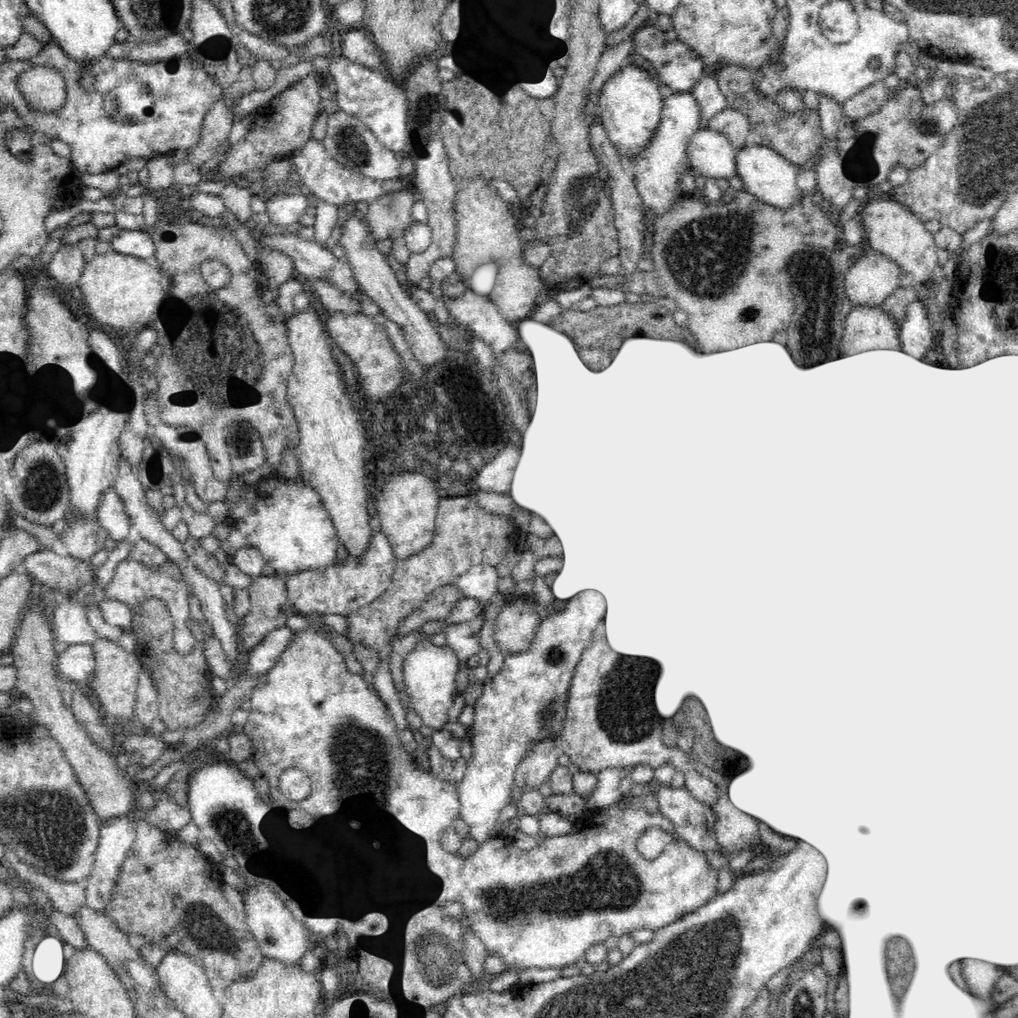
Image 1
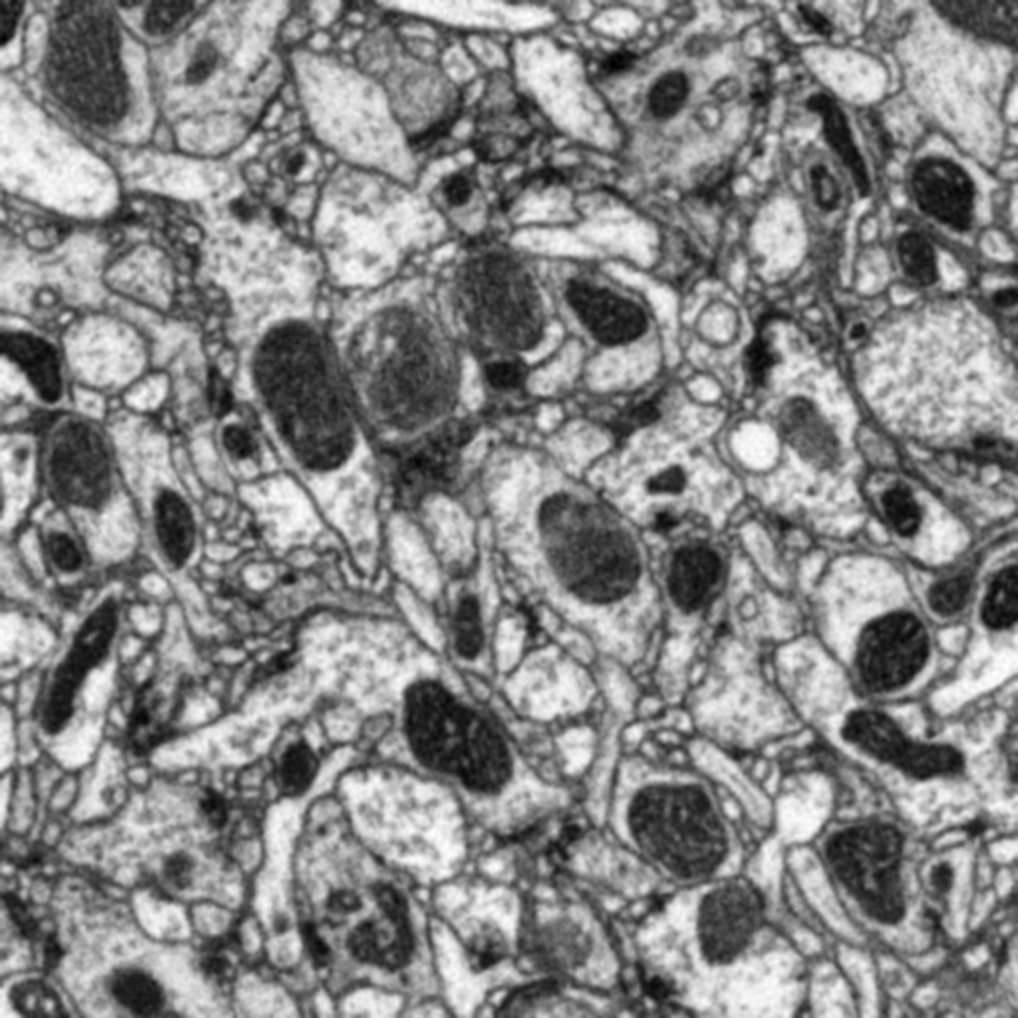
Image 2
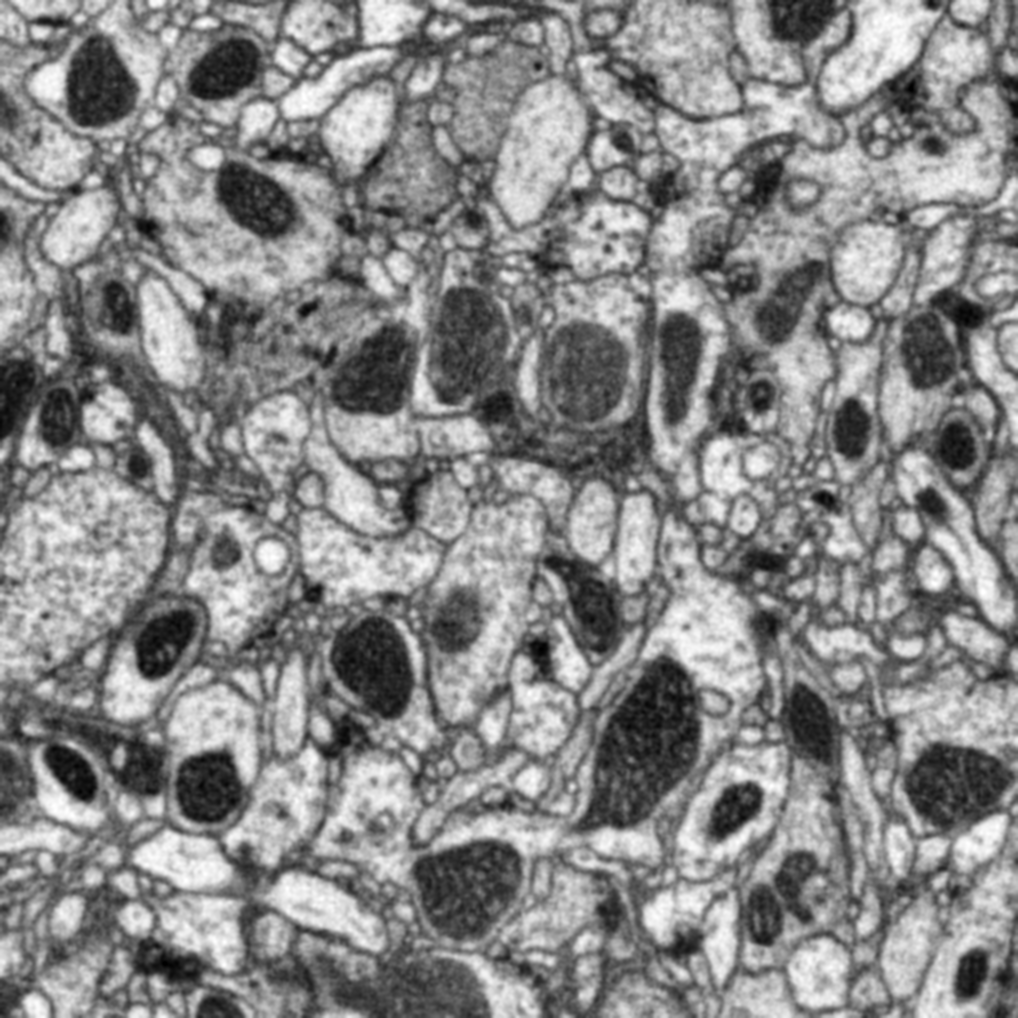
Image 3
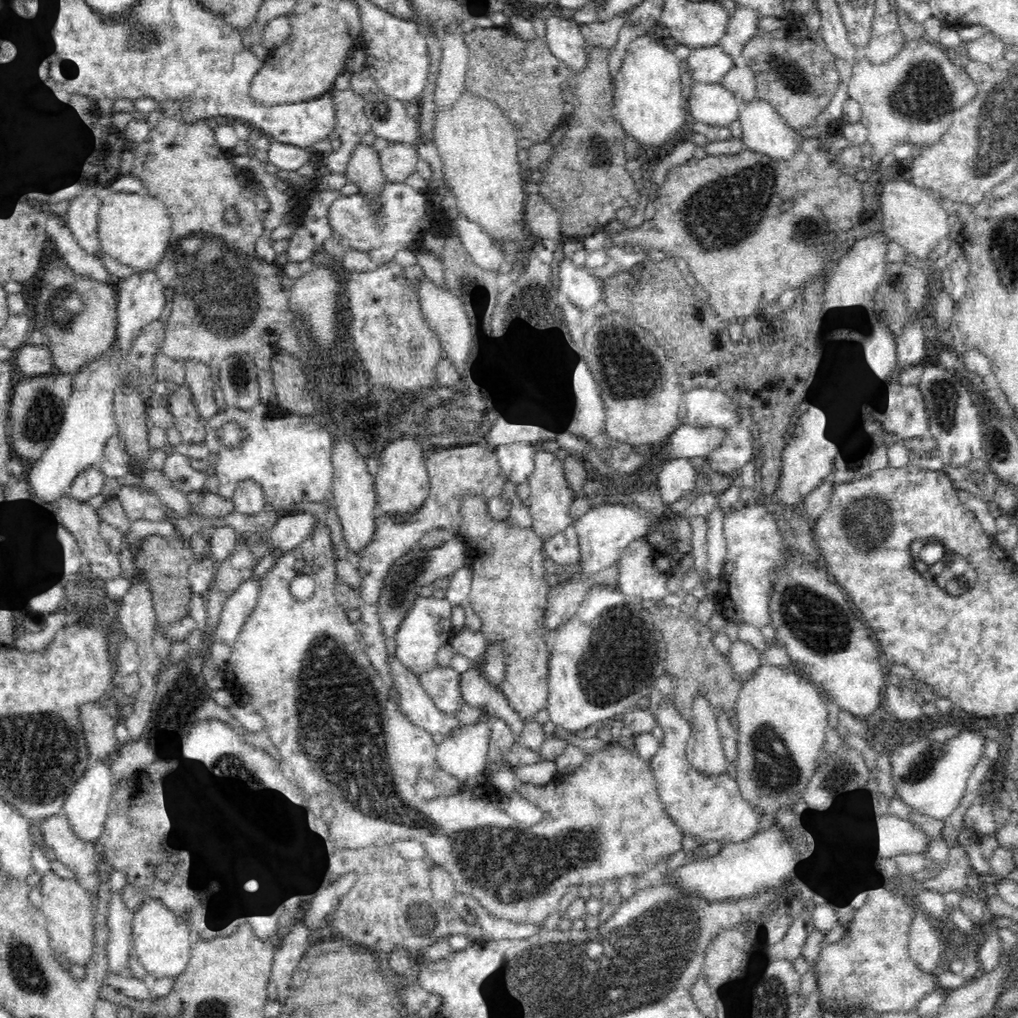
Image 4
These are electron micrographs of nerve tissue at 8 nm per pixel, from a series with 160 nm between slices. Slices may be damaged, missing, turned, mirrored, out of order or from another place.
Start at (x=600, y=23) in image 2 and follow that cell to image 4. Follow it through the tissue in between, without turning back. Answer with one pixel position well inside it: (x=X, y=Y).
(x=764, y=132)

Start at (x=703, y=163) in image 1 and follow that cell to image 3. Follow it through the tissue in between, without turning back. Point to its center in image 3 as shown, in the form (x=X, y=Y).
(x=310, y=98)

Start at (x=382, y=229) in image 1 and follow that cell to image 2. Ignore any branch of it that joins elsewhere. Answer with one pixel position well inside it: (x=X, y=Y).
(x=303, y=205)

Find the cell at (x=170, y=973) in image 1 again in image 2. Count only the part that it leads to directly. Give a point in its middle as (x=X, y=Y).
(x=368, y=1015)

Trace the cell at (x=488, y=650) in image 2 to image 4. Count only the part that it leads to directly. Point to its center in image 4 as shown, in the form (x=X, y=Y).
(x=422, y=567)

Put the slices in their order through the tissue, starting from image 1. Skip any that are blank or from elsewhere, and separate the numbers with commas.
1, 4, 3, 2

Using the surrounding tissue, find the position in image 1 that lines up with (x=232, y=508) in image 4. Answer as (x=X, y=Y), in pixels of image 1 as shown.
(x=239, y=566)

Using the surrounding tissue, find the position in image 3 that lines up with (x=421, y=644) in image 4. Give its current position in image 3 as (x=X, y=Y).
(x=569, y=663)

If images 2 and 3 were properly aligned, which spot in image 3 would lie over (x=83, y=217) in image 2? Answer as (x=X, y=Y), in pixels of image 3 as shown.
(x=838, y=129)

